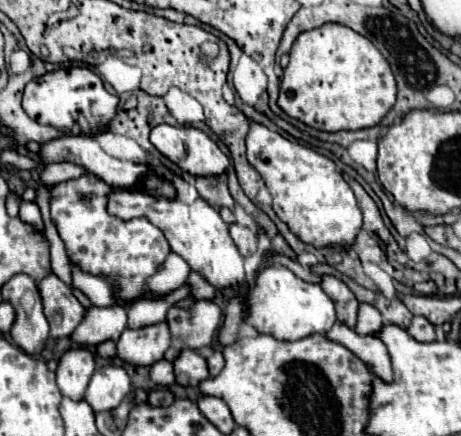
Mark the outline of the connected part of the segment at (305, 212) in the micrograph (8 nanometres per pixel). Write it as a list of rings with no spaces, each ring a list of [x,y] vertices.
[[[250,122],[246,146],[248,162],[258,170],[272,196],[274,212],[292,234],[316,248],[354,244],[362,228],[362,212],[354,192],[338,174],[330,158],[298,142],[292,142],[258,122]]]

